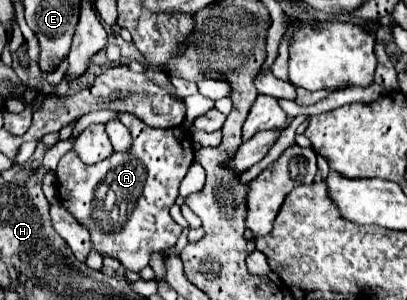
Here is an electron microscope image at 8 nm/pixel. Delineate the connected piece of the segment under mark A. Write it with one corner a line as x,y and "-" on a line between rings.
122,115
120,119
132,135
138,135
138,141
132,143
132,149
128,153
114,153
112,157
94,165
82,163
74,151
68,151
60,159
56,169
56,189
60,203
72,213
74,219
78,219
78,223
90,229
94,251
102,257
108,255
112,259
118,259
128,271
140,273
140,265
148,265
154,251
170,249
182,233
182,227
170,217
170,207
178,197
180,181
184,179
190,163
194,161
194,149
190,133
182,127
154,129
134,115

